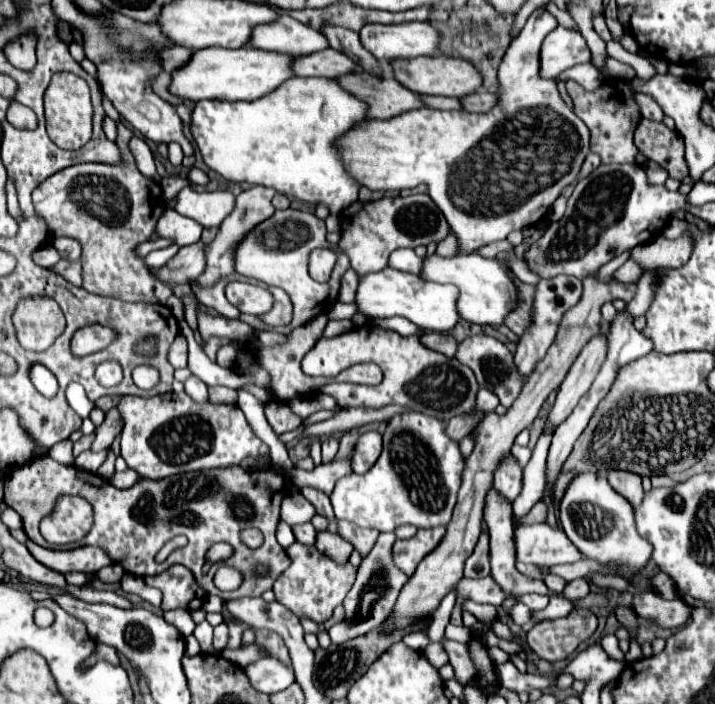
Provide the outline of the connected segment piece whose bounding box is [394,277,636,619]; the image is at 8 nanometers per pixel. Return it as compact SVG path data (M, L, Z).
M586 277L584 279L584 293L580 297L580 301L570 307L560 325L558 325L558 333L554 343L550 345L546 357L536 365L536 371L528 377L520 397L512 403L512 407L508 409L506 415L496 415L496 413L488 413L486 419L482 419L482 423L476 427L478 439L476 439L476 447L472 451L472 455L468 457L468 465L464 469L464 485L460 487L458 493L458 503L454 507L454 515L448 523L448 531L446 537L440 541L440 545L430 551L418 565L418 569L414 571L414 575L408 579L408 583L402 587L400 597L396 601L394 613L400 615L400 619L424 619L428 615L434 613L434 609L440 605L442 597L462 579L462 569L466 559L472 555L474 545L480 537L480 521L482 521L482 511L484 511L484 503L486 503L486 495L492 489L492 481L494 481L494 471L498 469L500 461L510 453L516 435L530 427L532 421L536 419L542 403L546 401L546 397L560 387L560 383L564 381L568 369L572 367L574 359L578 357L578 353L584 349L584 345L588 343L588 339L592 339L598 331L600 331L600 307L606 301L614 301L614 299L622 299L626 303L630 303L634 299L634 285L622 285L616 281L610 283L596 283L594 277Z

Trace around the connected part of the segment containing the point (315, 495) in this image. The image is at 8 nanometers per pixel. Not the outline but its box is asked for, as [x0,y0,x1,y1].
[302,487,338,533]

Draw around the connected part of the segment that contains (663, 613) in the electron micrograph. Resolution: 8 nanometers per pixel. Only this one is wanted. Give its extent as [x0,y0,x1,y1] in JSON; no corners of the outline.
[632,591,692,629]

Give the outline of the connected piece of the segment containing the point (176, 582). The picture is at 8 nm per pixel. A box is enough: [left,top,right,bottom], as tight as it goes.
[144,565,206,611]

